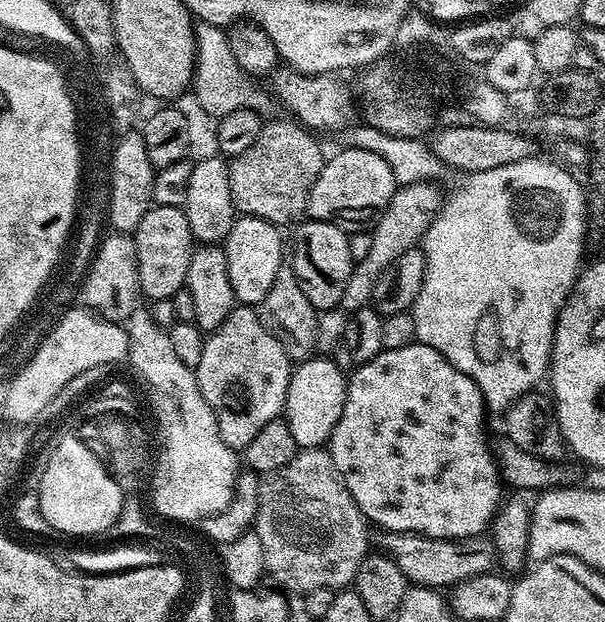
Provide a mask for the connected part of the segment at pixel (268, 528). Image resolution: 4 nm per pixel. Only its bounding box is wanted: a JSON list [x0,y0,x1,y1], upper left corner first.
[254,448,371,595]

